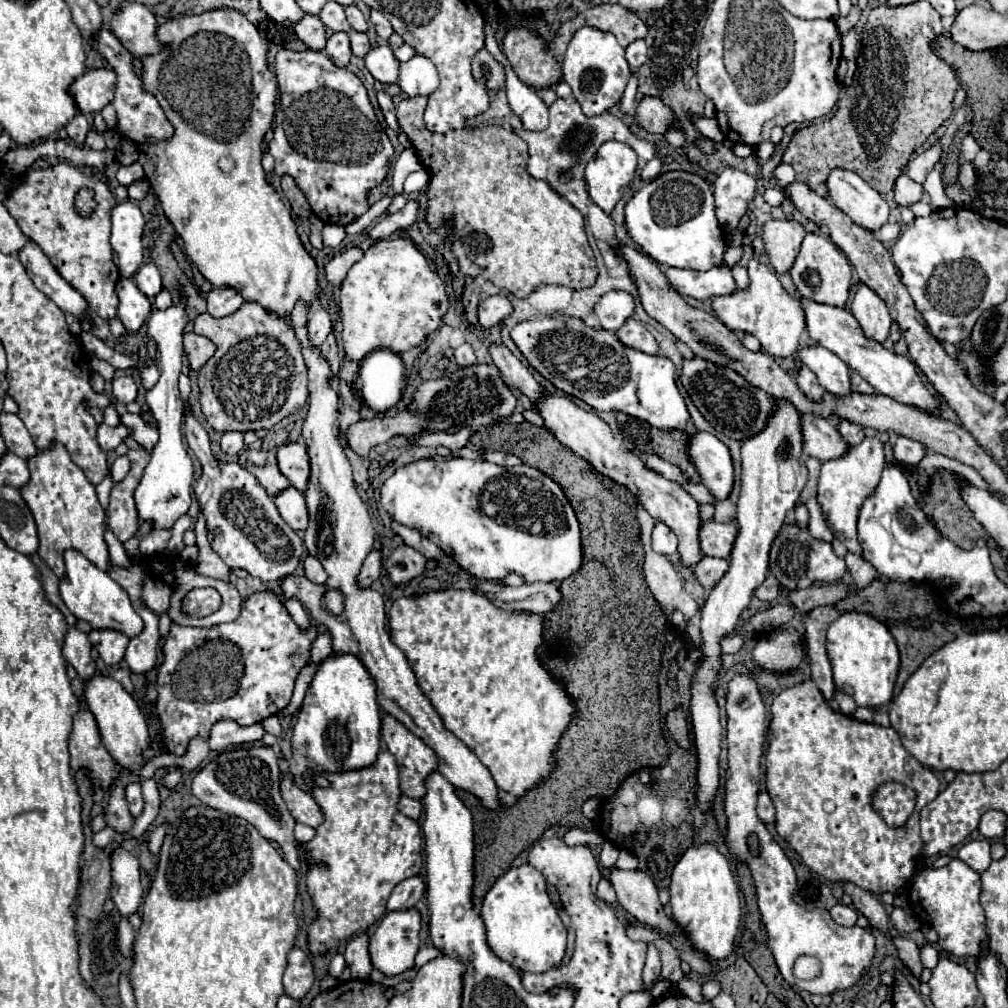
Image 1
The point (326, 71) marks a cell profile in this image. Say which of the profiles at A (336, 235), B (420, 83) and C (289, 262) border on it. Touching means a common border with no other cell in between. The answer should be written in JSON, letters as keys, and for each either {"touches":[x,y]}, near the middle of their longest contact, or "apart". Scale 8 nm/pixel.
{"A":{"touches":[335,224]},"B":"apart","C":{"touches":[277,82]}}

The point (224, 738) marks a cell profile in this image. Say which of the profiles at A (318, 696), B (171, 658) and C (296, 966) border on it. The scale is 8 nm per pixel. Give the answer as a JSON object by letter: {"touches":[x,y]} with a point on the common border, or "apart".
{"A":"apart","B":{"touches":[234,721]},"C":"apart"}

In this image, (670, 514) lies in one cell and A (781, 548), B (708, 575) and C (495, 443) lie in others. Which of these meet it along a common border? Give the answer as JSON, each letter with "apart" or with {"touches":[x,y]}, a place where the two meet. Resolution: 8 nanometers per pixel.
{"A":"apart","B":{"touches":[698,562]},"C":{"touches":[591,465]}}

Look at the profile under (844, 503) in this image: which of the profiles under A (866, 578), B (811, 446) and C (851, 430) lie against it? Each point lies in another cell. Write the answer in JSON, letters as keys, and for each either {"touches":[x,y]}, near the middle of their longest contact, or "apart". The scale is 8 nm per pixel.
{"A":{"touches":[854,552]},"B":{"touches":[837,457]},"C":{"touches":[860,442]}}

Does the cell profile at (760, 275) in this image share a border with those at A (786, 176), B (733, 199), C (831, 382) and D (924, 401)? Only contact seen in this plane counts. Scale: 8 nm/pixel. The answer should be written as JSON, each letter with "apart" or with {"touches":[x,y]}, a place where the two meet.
{"A":"apart","B":"apart","C":{"touches":[798,348]},"D":{"touches":[804,316]}}

